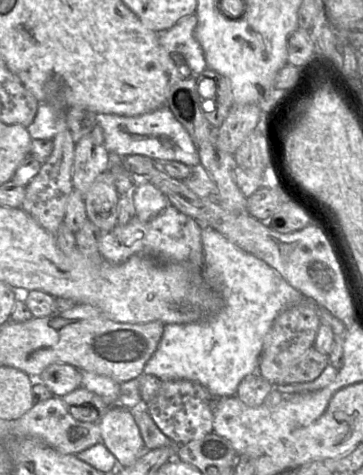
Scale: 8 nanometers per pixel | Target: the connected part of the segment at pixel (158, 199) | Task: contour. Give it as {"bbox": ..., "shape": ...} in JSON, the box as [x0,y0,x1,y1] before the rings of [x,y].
{"bbox":[133,179,170,222],"shape":[[[147,179],[135,186],[133,203],[137,217],[144,222],[155,218],[170,204],[167,197]]]}

